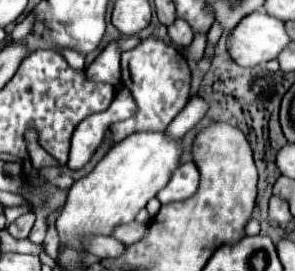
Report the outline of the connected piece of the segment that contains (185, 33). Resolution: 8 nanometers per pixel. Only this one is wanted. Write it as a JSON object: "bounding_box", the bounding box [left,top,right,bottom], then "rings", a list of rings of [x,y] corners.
{"bounding_box":[168,18,194,46],"rings":[[[178,18],[172,26],[168,26],[168,34],[170,34],[172,42],[180,44],[180,46],[188,46],[192,42],[192,38],[194,38],[194,32],[192,32],[190,24],[186,20],[182,20],[182,18]]]}

